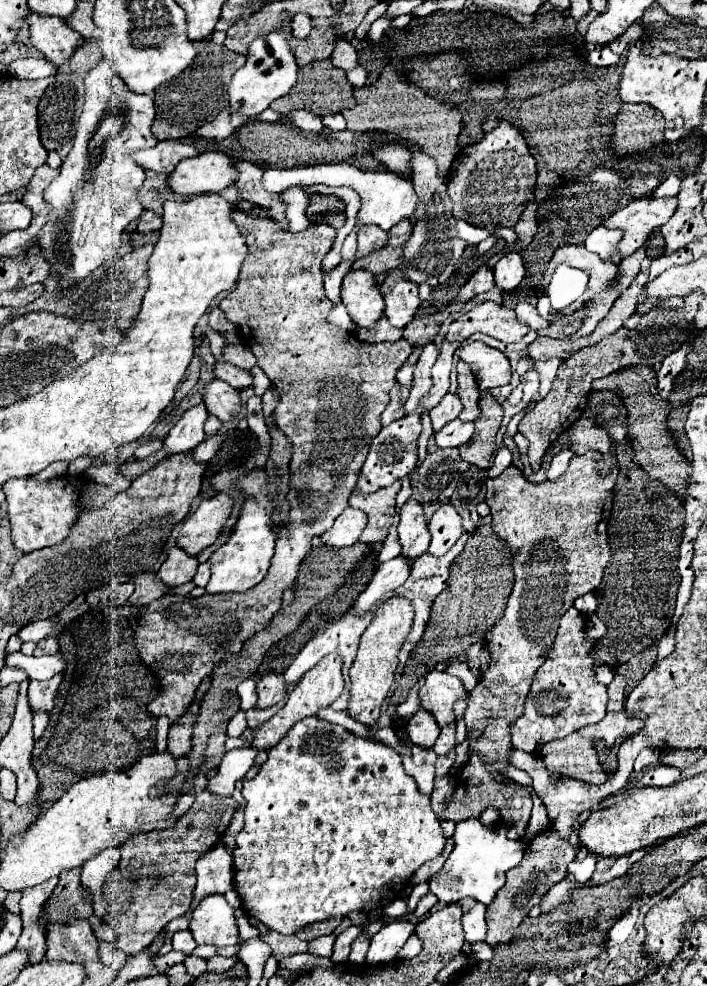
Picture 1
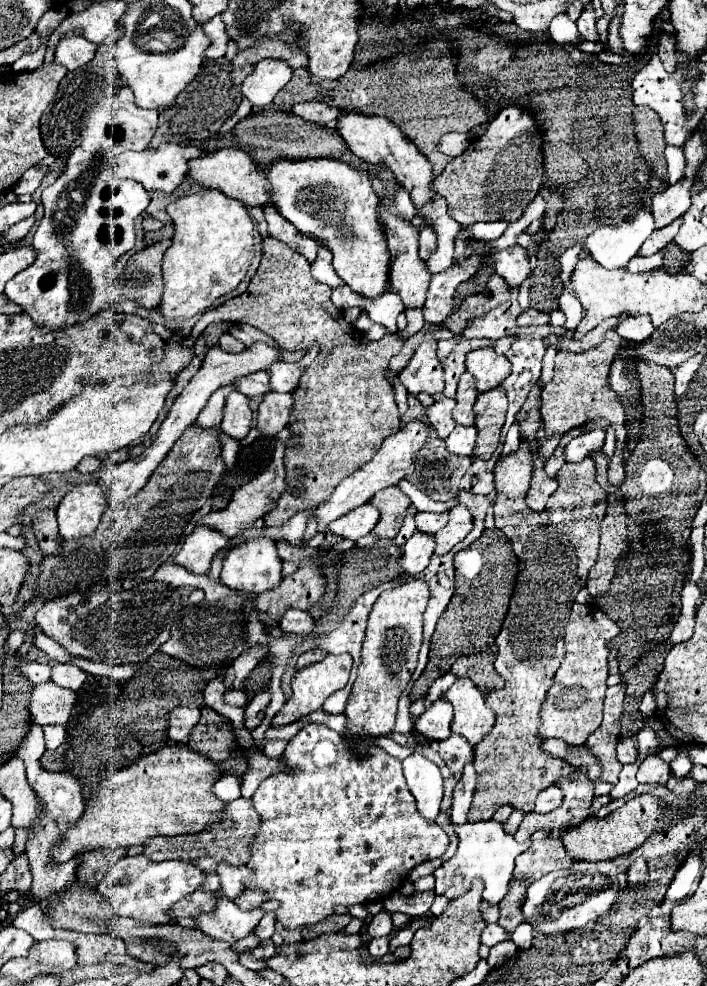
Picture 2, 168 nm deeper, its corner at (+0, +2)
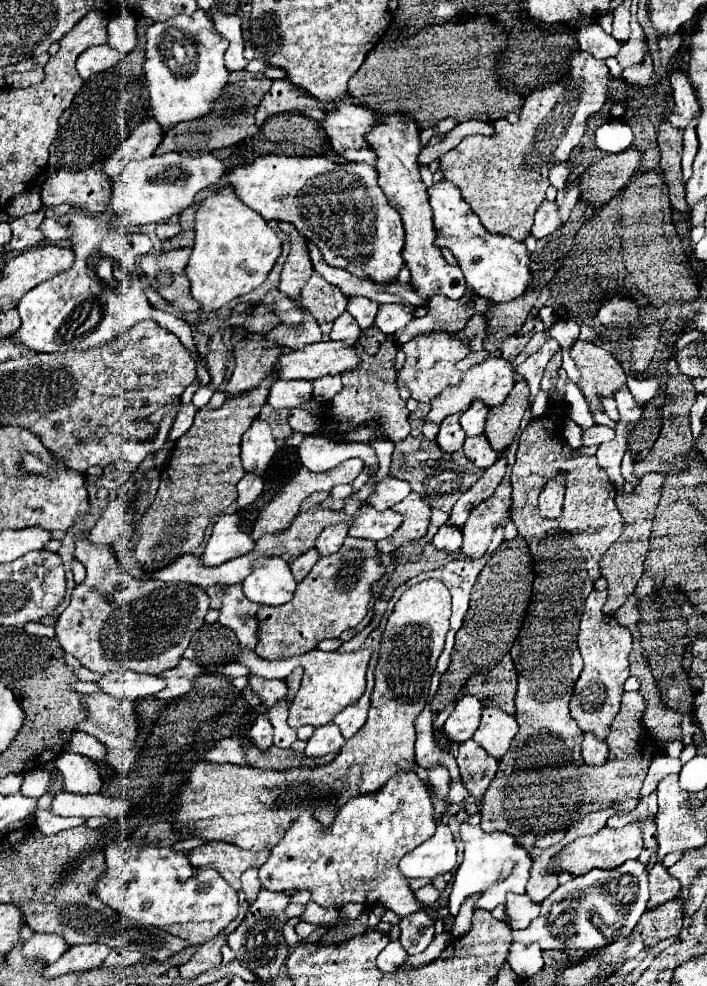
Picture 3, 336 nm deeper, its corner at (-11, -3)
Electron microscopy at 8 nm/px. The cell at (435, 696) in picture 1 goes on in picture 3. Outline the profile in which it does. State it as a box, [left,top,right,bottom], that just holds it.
[473,705,517,759]

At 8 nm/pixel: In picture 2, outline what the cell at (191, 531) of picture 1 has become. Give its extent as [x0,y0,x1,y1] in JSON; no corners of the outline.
[200,440,286,538]

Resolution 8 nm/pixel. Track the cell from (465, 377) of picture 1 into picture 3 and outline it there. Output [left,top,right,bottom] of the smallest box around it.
[461,401,489,437]

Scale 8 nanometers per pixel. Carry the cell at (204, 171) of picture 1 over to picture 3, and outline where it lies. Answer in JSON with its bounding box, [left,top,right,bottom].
[227,155,403,281]

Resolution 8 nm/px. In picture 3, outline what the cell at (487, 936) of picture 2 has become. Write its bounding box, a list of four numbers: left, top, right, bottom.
[513,861,649,949]

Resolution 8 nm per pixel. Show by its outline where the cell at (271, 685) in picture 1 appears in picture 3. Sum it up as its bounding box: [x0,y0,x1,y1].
[249,715,273,749]

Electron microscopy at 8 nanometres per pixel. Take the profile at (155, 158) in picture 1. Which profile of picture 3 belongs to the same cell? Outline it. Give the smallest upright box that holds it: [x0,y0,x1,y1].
[111,153,225,227]

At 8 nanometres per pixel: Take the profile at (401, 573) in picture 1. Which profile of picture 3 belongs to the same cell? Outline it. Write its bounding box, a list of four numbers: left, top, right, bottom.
[431,525,461,553]

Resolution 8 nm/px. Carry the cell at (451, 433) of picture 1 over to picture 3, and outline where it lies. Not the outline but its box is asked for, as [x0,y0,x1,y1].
[463,435,497,469]

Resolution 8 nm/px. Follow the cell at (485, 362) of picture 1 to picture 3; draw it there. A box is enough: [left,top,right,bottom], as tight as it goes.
[427,357,515,423]

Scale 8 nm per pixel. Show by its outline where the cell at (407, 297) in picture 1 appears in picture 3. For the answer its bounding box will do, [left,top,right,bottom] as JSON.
[365,115,465,299]

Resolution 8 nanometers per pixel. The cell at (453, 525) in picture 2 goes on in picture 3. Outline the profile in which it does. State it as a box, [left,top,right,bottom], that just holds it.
[461,497,511,559]

